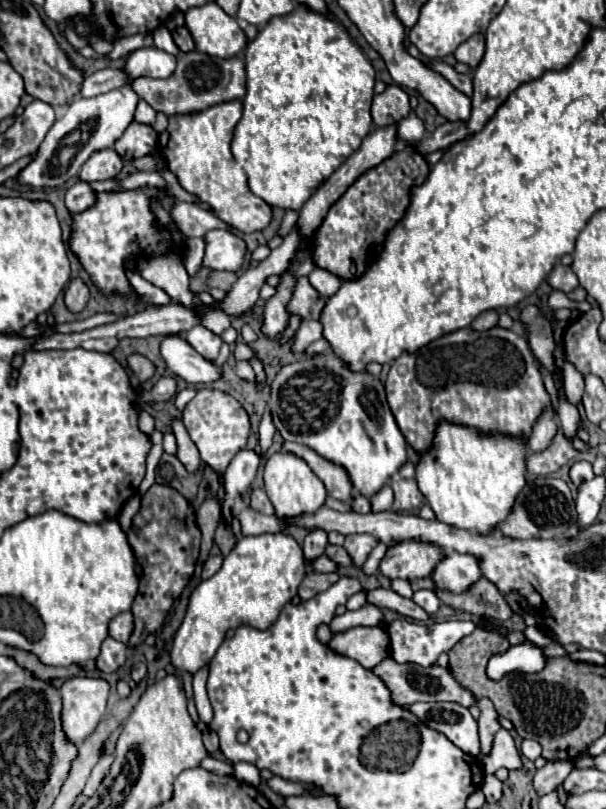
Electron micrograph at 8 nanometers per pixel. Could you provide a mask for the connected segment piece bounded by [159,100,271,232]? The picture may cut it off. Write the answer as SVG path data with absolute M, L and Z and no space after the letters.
M239 100L215 104L199 114L171 116L167 130L159 136L159 150L161 150L161 156L167 164L167 168L177 176L179 184L189 194L197 196L203 204L207 204L211 208L211 214L215 214L219 220L223 220L225 224L229 224L231 228L235 228L239 232L257 232L257 230L263 230L271 222L271 206L261 202L261 198L257 198L255 194L251 194L251 190L247 186L245 172L241 170L241 166L237 164L237 160L231 154L229 142L233 138L233 130L237 126L239 118L241 118L241 102Z

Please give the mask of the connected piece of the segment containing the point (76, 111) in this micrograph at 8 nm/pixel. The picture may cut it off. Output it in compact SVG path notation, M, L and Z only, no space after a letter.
M129 84L93 98L77 96L69 104L67 112L59 120L55 120L45 140L41 142L37 156L15 176L15 180L33 188L61 188L79 174L81 166L93 152L113 148L113 144L133 122L137 102L139 96L131 90Z

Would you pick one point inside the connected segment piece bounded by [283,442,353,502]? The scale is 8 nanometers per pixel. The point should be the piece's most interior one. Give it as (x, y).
(335, 480)

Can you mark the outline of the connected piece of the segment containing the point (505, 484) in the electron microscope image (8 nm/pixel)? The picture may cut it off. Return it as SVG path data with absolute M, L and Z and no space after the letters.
M439 422L431 450L421 454L415 480L439 522L453 528L473 530L483 536L493 536L497 534L497 524L513 512L515 498L525 486L525 442L501 434L481 434L473 428Z

